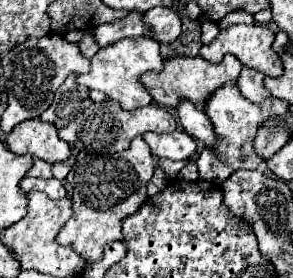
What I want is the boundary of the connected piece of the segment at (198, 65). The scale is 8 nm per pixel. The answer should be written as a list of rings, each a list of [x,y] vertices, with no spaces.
[[[176,56],[164,62],[164,70],[162,72],[146,72],[142,76],[142,84],[146,86],[146,90],[150,92],[150,96],[154,98],[154,102],[158,106],[164,108],[176,108],[182,100],[192,102],[198,108],[204,108],[208,98],[222,88],[224,84],[236,84],[238,76],[240,76],[242,64],[234,58],[234,56],[226,56],[220,66],[212,66],[210,62],[206,62],[204,58],[196,56],[196,58],[188,58],[188,56]]]

